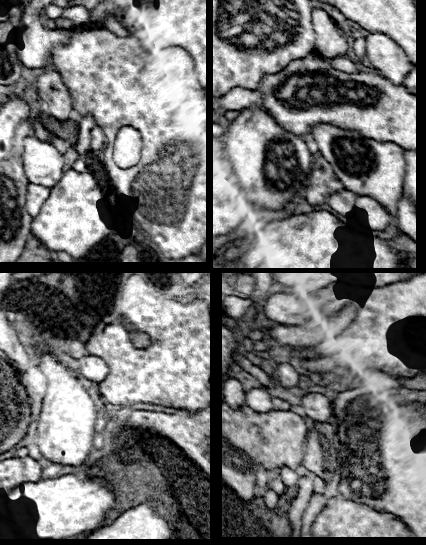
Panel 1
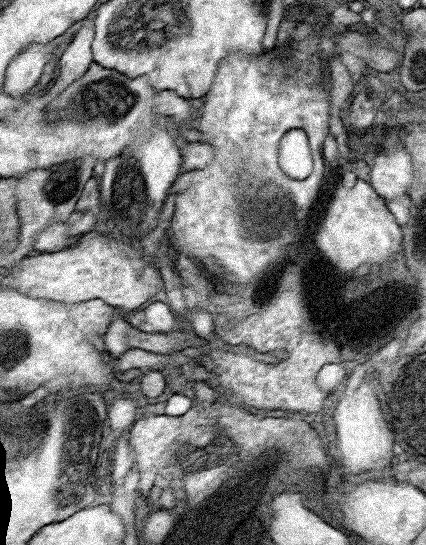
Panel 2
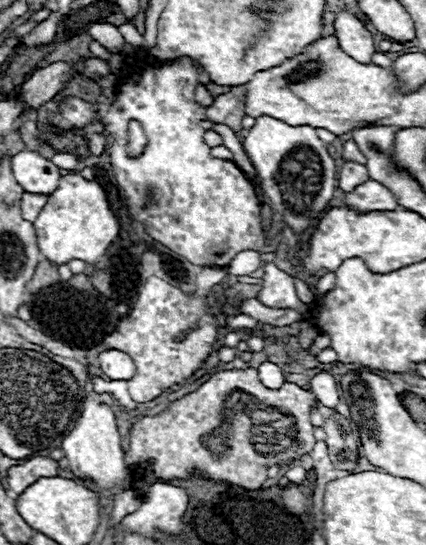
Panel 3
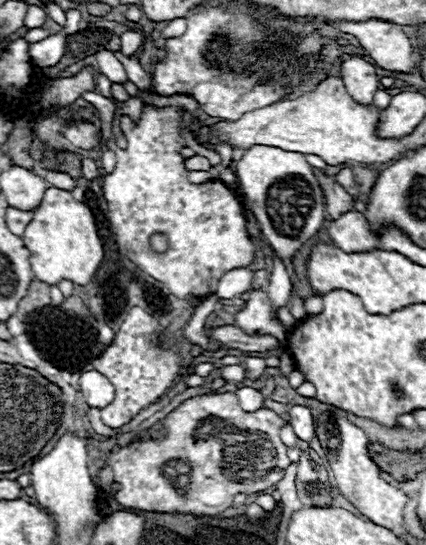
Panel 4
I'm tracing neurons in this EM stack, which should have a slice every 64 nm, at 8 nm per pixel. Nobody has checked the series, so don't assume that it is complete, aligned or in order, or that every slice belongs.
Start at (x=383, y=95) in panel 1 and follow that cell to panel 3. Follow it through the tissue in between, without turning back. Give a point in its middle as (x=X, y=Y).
(x=324, y=88)

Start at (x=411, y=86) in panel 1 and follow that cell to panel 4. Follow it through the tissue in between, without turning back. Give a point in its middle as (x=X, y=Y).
(x=408, y=111)

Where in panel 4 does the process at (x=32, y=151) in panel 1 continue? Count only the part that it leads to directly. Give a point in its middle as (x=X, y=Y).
(x=25, y=191)

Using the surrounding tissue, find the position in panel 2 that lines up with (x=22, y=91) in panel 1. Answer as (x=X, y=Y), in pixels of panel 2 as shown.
(x=401, y=96)

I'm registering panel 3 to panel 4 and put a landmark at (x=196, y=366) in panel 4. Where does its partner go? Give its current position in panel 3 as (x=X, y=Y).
(x=219, y=340)

